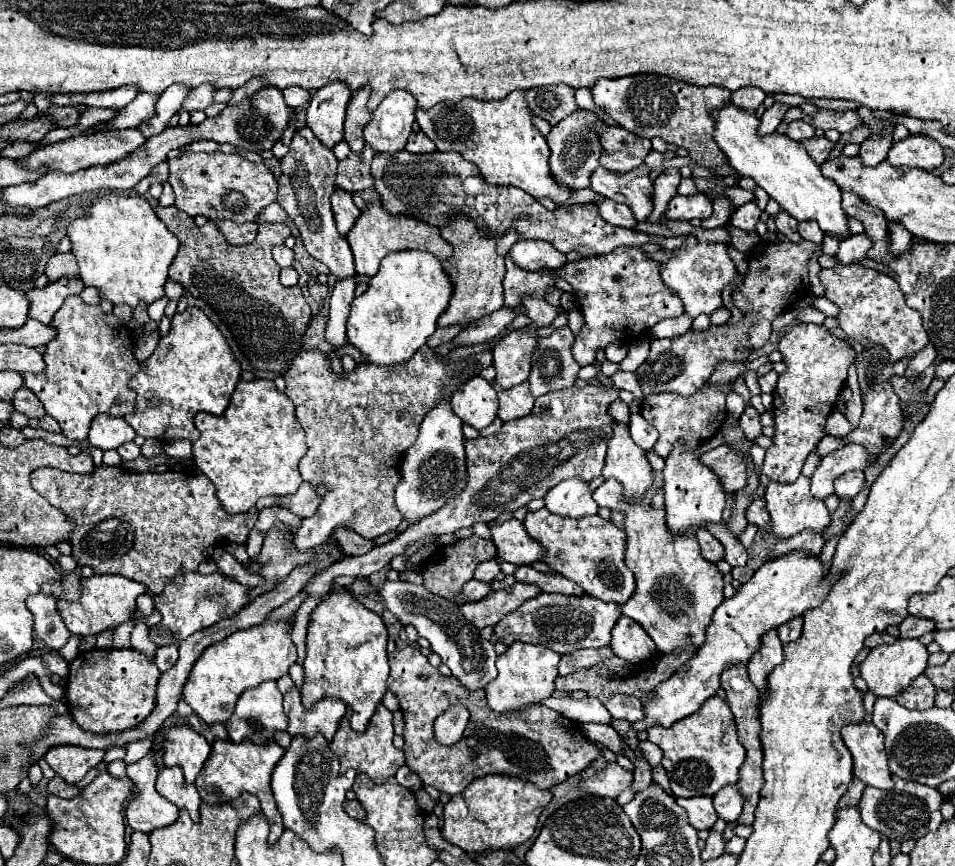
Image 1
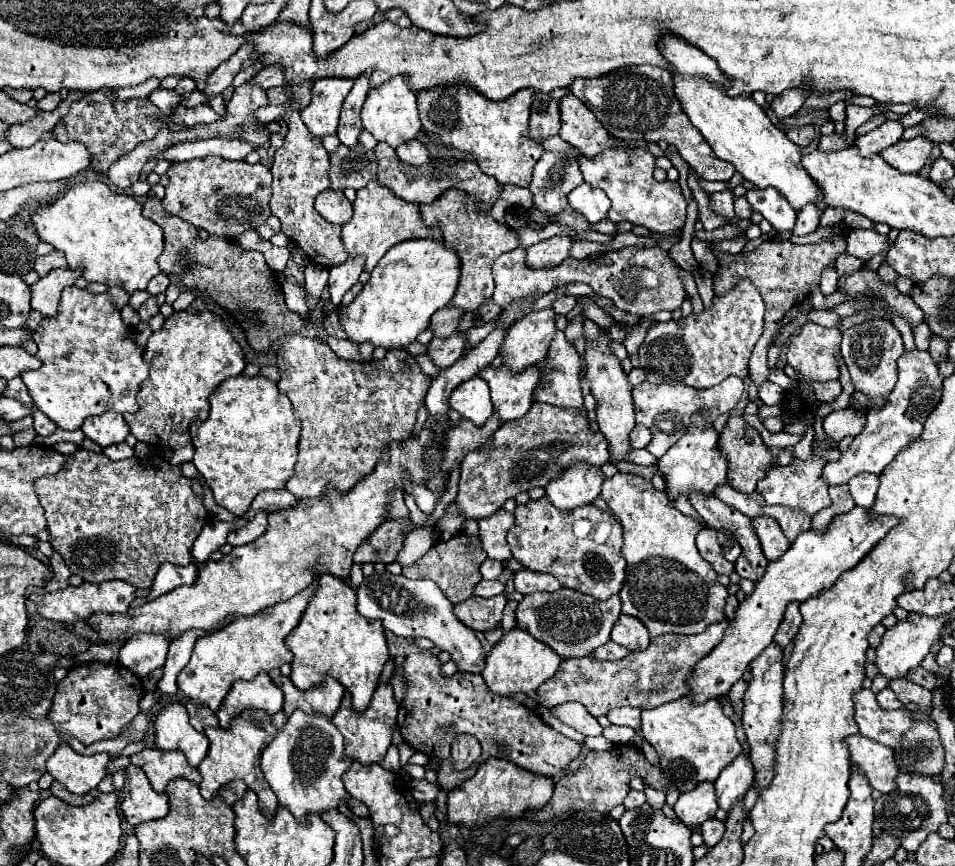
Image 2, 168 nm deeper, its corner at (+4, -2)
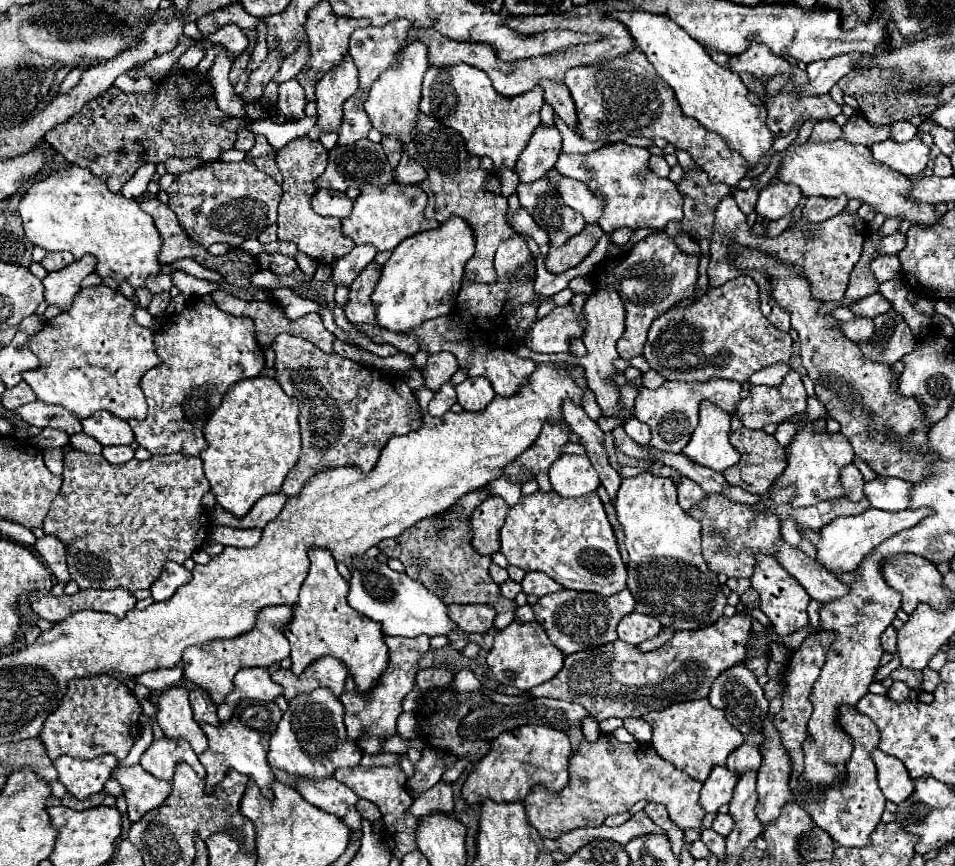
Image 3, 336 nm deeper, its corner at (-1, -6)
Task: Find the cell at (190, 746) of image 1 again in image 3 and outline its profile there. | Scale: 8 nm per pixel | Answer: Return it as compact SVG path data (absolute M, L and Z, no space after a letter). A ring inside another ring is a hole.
M172 687L158 699L156 721L170 739L184 739L200 755L208 749L208 739L200 731L200 725L192 719L192 707L188 703L188 691L184 687Z

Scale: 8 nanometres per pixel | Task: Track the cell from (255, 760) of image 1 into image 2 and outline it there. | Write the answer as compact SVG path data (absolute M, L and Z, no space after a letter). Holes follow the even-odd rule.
M245 709L237 715L237 719L231 721L229 729L213 729L213 727L205 727L203 733L209 739L209 751L207 757L201 761L201 765L197 767L199 773L203 775L203 781L199 785L199 793L205 799L213 799L215 793L219 791L219 787L235 781L235 779L243 779L247 783L249 789L253 789L259 797L259 809L263 815L273 817L275 809L279 805L275 793L271 791L271 787L267 785L263 771L259 767L261 763L261 751L273 741L273 737L277 735L277 729L273 725L271 715L267 715L267 711L261 709Z

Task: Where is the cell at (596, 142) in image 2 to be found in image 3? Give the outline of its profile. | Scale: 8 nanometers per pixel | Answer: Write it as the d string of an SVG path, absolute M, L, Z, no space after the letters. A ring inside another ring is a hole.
M542 81L540 83L544 89L544 99L554 107L556 115L574 131L578 133L578 115L576 115L576 107L572 101L572 95L568 91L566 85L554 85L550 81Z

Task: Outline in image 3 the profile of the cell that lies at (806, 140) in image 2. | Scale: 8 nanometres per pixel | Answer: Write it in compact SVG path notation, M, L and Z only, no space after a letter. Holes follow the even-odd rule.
M818 121L812 129L810 141L826 143L826 141L836 141L842 137L842 129L834 121Z

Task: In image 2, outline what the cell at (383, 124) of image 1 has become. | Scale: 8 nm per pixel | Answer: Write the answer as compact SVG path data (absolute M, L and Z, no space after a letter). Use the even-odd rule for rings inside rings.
M397 75L389 81L385 81L381 87L369 89L365 105L361 109L361 119L363 119L363 127L377 141L385 141L391 147L399 147L401 143L415 139L417 133L421 131L421 121L419 121L419 115L417 115L415 93L409 89L405 75Z

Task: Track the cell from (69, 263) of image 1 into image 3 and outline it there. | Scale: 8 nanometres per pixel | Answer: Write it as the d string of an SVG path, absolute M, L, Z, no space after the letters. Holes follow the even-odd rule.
M46 253L46 257L40 261L40 265L46 271L58 271L64 269L66 265L70 265L74 261L74 255L70 253Z

